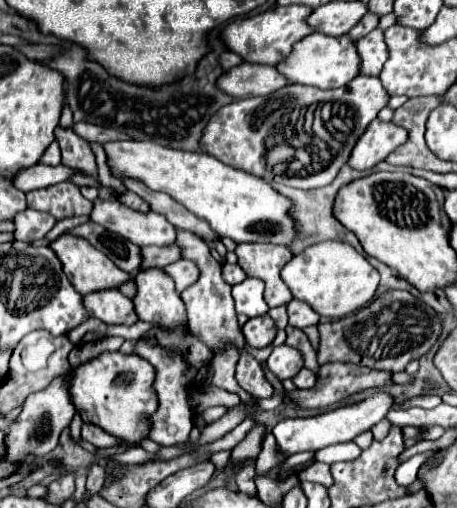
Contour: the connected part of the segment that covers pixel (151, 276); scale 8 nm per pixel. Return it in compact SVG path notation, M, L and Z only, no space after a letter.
M146 268L134 276L136 282L136 296L132 298L136 316L144 322L158 322L160 326L184 324L186 322L186 308L182 306L182 298L174 288L174 280L162 268Z

